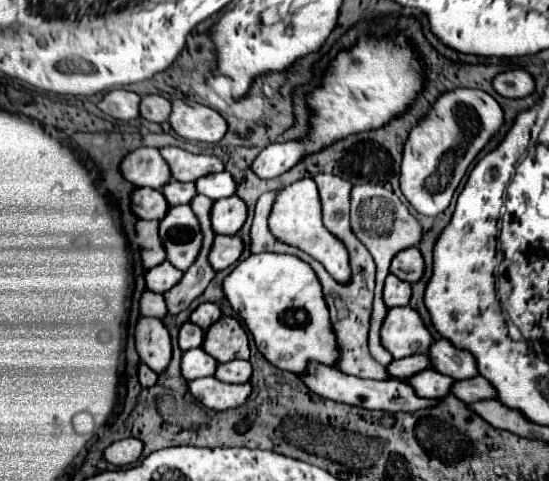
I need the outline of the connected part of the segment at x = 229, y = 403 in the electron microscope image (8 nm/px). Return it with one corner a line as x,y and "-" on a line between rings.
201,377
195,381
189,381
189,389
197,401
201,401
205,407
217,409
217,411
239,407
251,395
249,381
243,385
231,385
231,383
223,383
223,381
215,379
215,377

